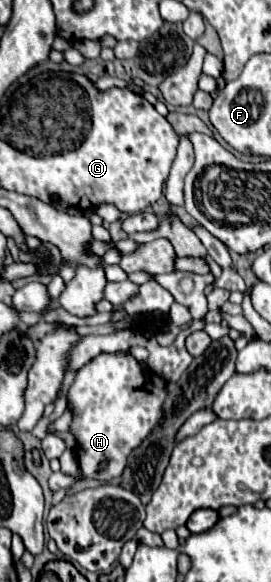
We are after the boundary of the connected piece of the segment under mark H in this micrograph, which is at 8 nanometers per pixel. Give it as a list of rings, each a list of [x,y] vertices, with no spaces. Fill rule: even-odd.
[[[125,350],[117,354],[99,354],[83,368],[79,368],[73,384],[67,390],[67,408],[73,414],[69,432],[75,436],[77,442],[75,454],[83,478],[97,478],[103,482],[119,478],[131,450],[135,450],[153,432],[153,426],[161,422],[161,410],[167,394],[167,382],[159,374],[143,368],[131,354],[125,354]]]

